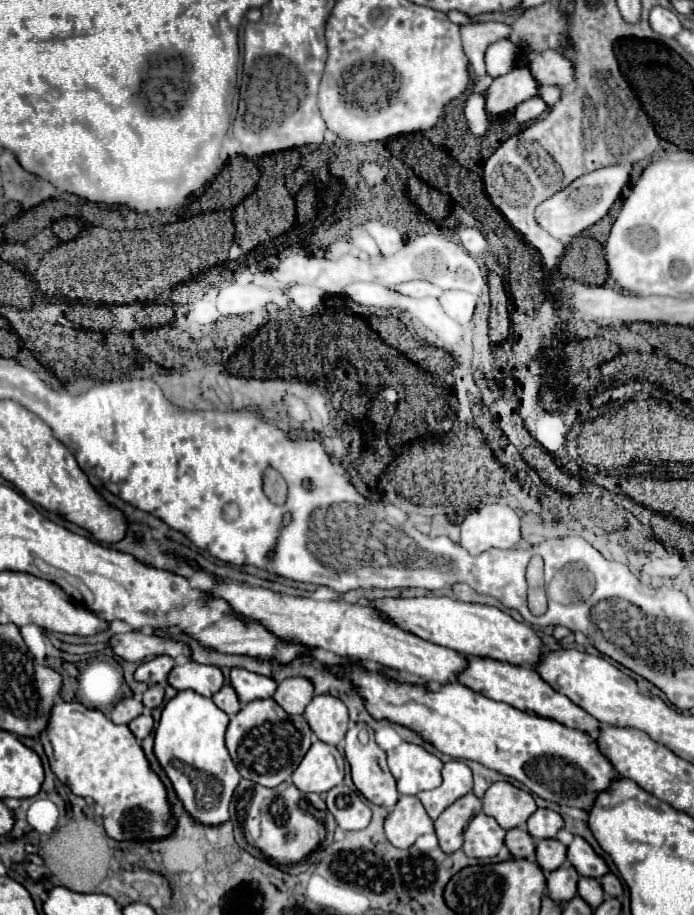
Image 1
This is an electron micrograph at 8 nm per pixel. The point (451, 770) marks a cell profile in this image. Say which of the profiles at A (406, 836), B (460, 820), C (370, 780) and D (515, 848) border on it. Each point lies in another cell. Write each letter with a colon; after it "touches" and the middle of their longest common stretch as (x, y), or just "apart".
A: touches (424, 808)
B: touches (453, 802)
C: apart
D: apart

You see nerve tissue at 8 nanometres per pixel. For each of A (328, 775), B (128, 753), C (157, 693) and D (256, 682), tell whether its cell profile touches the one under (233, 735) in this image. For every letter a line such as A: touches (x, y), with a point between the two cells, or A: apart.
A: touches (299, 763)
B: apart
C: apart
D: touches (256, 700)

